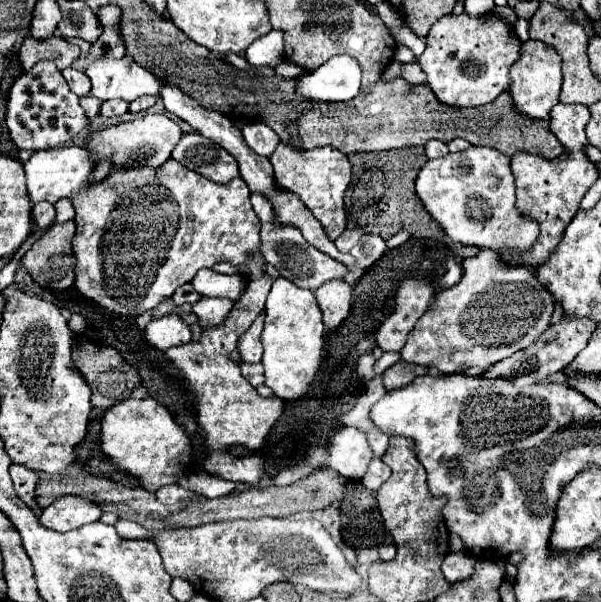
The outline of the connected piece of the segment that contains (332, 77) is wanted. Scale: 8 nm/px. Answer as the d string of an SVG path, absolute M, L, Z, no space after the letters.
M333 56L315 72L297 78L297 92L319 102L347 102L359 94L361 68L353 56Z

